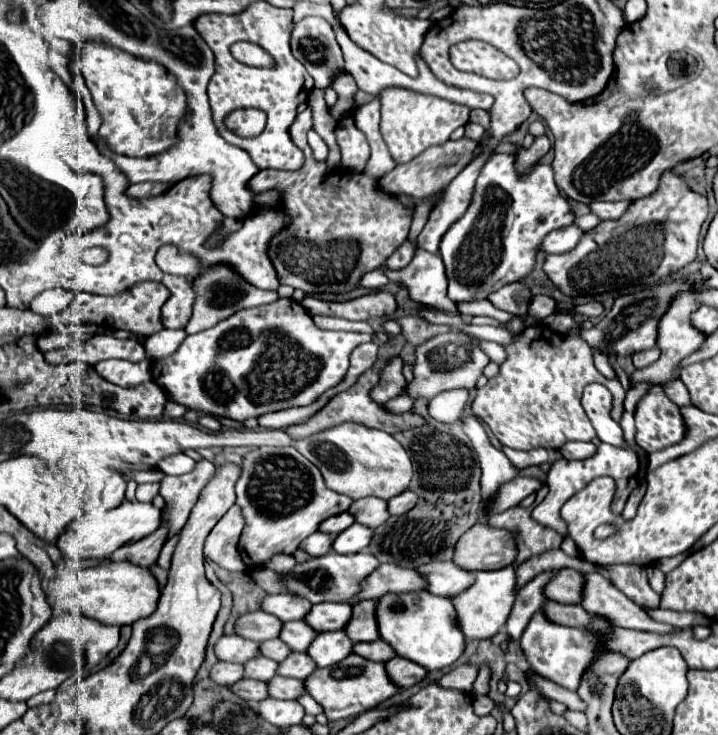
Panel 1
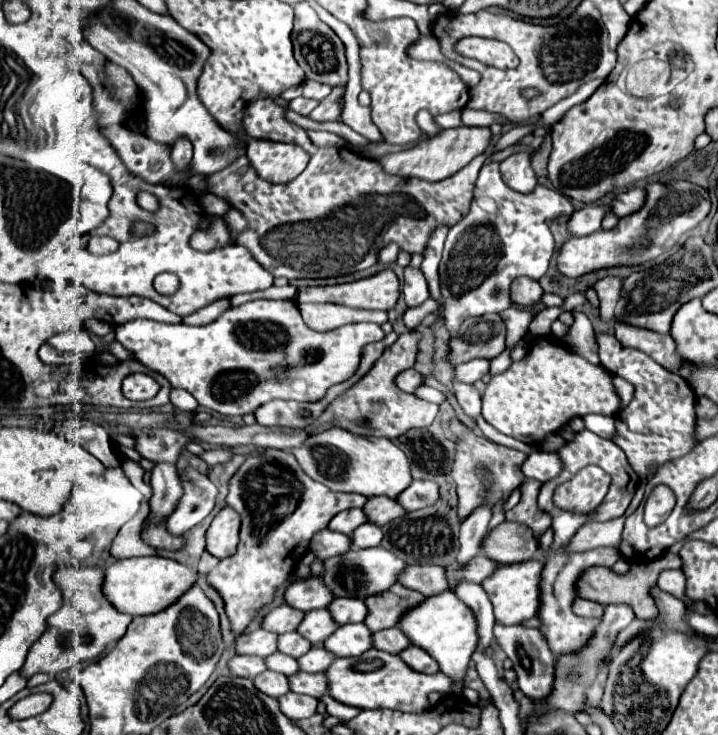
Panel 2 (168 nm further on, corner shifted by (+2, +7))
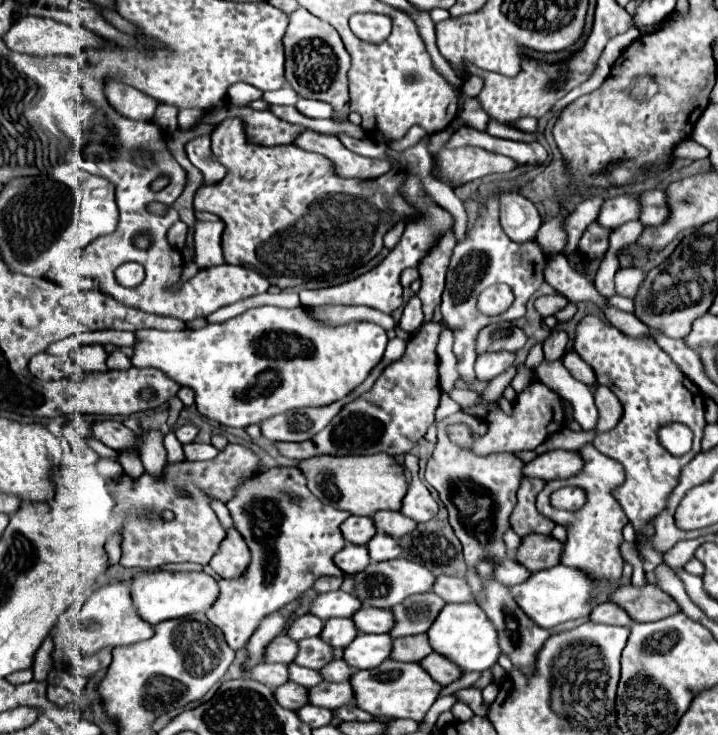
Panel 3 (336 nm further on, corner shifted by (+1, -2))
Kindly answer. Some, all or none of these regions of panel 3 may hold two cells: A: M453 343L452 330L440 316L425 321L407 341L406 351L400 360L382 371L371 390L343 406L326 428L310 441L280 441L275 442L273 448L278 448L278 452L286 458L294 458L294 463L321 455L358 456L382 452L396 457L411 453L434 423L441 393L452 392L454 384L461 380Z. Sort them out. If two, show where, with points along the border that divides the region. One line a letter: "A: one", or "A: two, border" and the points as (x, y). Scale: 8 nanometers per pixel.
A: two, border (448, 329), (439, 336), (435, 347), (438, 356), (439, 388), (442, 391)

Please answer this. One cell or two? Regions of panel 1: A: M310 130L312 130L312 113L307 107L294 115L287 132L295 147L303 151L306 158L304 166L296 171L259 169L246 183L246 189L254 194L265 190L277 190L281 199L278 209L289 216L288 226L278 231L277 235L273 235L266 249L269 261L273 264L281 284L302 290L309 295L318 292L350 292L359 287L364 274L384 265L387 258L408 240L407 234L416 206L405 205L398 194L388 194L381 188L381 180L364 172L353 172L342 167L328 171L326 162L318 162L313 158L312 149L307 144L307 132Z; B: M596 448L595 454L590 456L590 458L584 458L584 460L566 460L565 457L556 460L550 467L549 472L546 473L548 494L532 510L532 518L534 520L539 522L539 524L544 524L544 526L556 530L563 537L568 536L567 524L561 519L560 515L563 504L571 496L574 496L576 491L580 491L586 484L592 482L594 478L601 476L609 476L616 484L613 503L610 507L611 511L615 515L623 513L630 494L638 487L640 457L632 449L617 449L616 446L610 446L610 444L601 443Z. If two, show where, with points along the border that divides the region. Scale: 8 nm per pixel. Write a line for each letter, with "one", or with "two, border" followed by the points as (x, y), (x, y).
A: one
B: one

